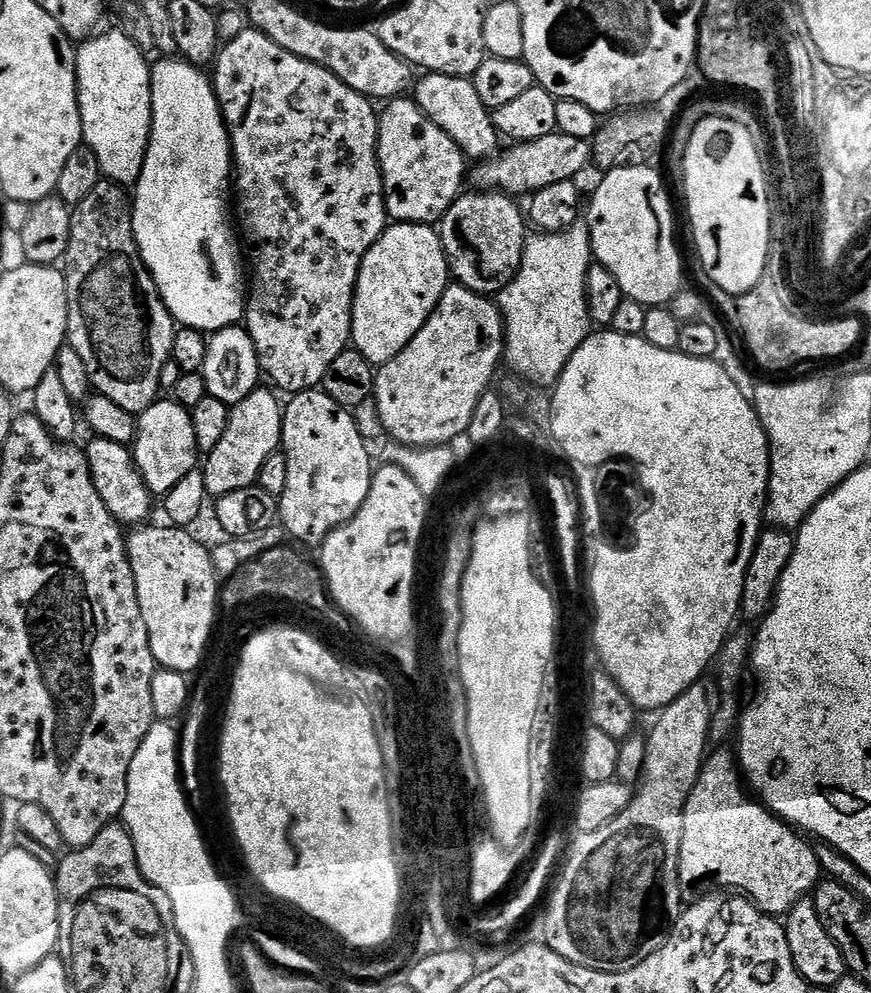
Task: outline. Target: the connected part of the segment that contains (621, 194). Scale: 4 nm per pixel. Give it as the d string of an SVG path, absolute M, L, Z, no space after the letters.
M627 164L621 168L613 168L605 171L603 175L601 175L604 177L601 178L600 185L596 188L596 193L592 196L592 205L590 205L589 208L587 205L586 208L586 223L589 232L592 233L592 254L595 263L606 266L610 270L610 274L614 274L614 278L618 278L618 286L622 286L622 290L627 299L643 304L648 308L658 308L668 305L686 284L686 282L684 282L684 268L680 265L680 252L676 249L676 224L672 221L672 204L668 201L670 192L666 187L665 177L661 175L661 173L660 177L659 174L655 172L656 170L655 167L647 164Z

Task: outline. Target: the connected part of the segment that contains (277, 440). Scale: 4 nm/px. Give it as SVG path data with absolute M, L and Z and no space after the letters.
M257 386L250 394L246 394L246 398L242 398L242 402L231 405L230 426L226 426L226 434L222 434L218 446L214 446L214 450L203 457L202 471L209 497L219 498L234 494L234 490L253 487L260 479L266 458L281 451L284 439L284 404L271 387L264 387Z

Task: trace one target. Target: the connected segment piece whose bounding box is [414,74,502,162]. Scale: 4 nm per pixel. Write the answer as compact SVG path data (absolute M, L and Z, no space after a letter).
M428 74L423 78L425 80L421 84L419 81L414 88L416 105L435 124L442 126L442 130L446 130L450 138L454 138L456 145L464 151L465 157L469 161L479 162L487 160L489 156L497 155L502 144L502 137L494 126L490 109L482 102L482 98L478 98L478 90L472 84L471 79L435 74Z

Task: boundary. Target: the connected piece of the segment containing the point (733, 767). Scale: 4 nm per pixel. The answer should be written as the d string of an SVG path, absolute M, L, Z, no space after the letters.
M713 751L704 761L696 785L688 795L682 822L680 847L680 890L685 897L731 890L743 894L768 916L787 917L798 901L811 897L822 879L816 849L791 824L785 824L759 799L750 795L735 755Z

